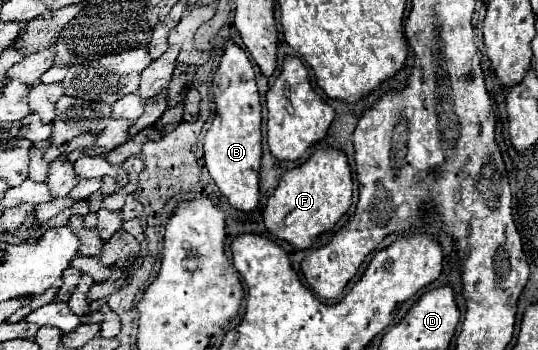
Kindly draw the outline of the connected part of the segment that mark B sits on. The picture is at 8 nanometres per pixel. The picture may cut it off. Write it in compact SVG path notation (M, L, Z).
M228 42L222 62L214 74L214 96L218 118L204 136L204 162L220 192L240 212L254 212L260 200L260 158L262 158L262 106L256 88L252 62L242 48Z

